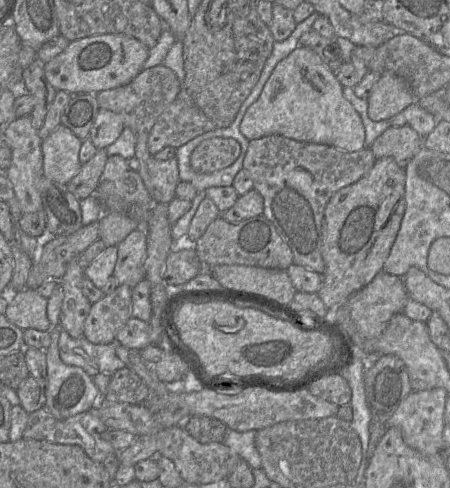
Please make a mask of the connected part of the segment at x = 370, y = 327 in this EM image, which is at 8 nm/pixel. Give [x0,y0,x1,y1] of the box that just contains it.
[347,270,408,339]

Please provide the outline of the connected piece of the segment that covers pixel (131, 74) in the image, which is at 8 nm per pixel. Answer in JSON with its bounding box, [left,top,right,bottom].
[44,35,149,93]

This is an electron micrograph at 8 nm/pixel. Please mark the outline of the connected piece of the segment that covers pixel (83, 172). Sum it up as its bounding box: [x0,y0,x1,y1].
[68,150,108,201]

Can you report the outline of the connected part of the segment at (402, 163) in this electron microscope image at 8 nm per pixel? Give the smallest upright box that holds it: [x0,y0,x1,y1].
[369,125,424,168]

